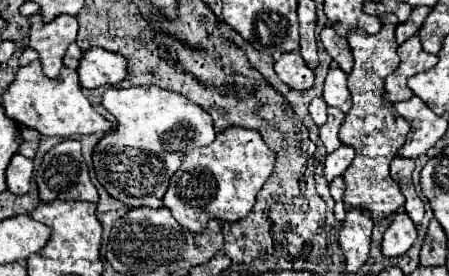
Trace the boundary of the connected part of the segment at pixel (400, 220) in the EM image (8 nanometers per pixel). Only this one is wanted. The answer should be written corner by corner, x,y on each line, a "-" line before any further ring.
395,214
391,226
383,234
381,252
385,258
397,258
403,256
417,240
417,230
411,218
407,214

